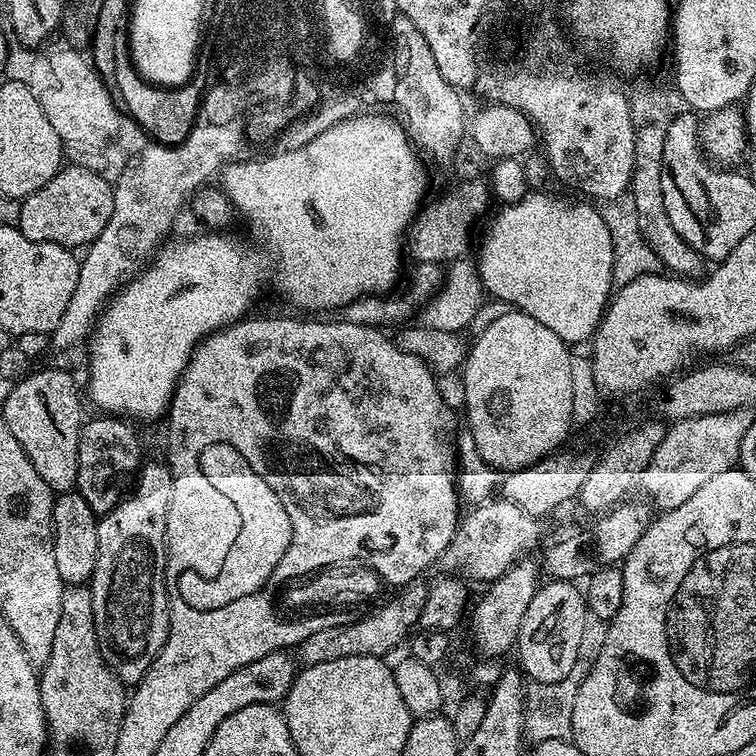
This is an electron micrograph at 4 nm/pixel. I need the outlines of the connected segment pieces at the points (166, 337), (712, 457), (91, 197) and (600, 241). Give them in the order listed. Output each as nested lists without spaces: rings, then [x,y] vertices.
[[[355,114],[349,116],[347,120],[341,121],[339,124],[333,125],[332,128],[326,130],[324,133],[318,134],[313,141],[308,142],[300,149],[294,149],[290,151],[281,151],[279,153],[280,156],[274,156],[270,160],[264,160],[262,162],[258,162],[256,160],[242,160],[243,158],[237,159],[235,162],[229,163],[227,167],[223,169],[222,175],[224,175],[224,184],[222,183],[222,191],[225,195],[228,196],[229,202],[232,204],[233,209],[237,213],[240,212],[242,215],[248,219],[248,224],[252,227],[252,236],[256,239],[257,248],[243,248],[242,245],[239,244],[238,241],[235,240],[232,236],[224,236],[228,234],[221,234],[216,230],[204,230],[201,236],[188,236],[185,240],[172,240],[169,239],[167,242],[161,243],[154,259],[151,261],[150,266],[145,267],[143,270],[136,273],[135,276],[132,277],[131,280],[127,281],[121,287],[120,291],[113,295],[112,299],[108,301],[107,304],[104,305],[95,325],[94,331],[90,336],[90,345],[92,344],[92,352],[90,348],[90,355],[86,360],[86,373],[88,372],[88,376],[92,381],[88,384],[88,392],[92,395],[92,400],[94,403],[100,407],[99,411],[104,414],[111,414],[117,418],[127,418],[129,421],[137,422],[136,420],[156,420],[165,415],[168,411],[169,404],[172,403],[172,396],[176,392],[176,383],[180,380],[180,375],[184,373],[184,368],[190,362],[190,358],[192,357],[192,351],[196,349],[197,344],[200,343],[201,340],[205,340],[207,336],[212,335],[213,332],[219,332],[220,329],[228,327],[229,324],[235,324],[237,320],[245,319],[249,315],[248,307],[251,306],[252,303],[256,300],[256,295],[260,292],[260,287],[264,284],[264,279],[267,278],[268,275],[272,272],[272,267],[276,264],[276,276],[280,279],[280,292],[284,296],[288,296],[288,300],[292,304],[297,304],[300,308],[309,308],[309,313],[312,314],[324,314],[320,312],[324,312],[327,308],[333,308],[333,310],[339,310],[345,308],[347,304],[350,302],[354,302],[360,296],[374,296],[377,294],[383,294],[385,292],[391,292],[393,289],[397,287],[398,281],[402,276],[402,268],[400,272],[400,251],[401,254],[405,251],[406,248],[406,233],[408,229],[412,225],[412,221],[415,219],[418,212],[420,212],[422,205],[425,203],[426,197],[424,198],[424,191],[428,188],[428,176],[424,173],[424,164],[425,161],[421,159],[418,155],[417,149],[414,147],[411,140],[408,139],[407,131],[403,127],[400,128],[395,124],[394,121],[391,120],[388,116],[364,116],[365,114]]]
[[[739,408],[736,412],[702,414],[696,418],[675,421],[665,431],[662,442],[658,450],[654,450],[654,458],[650,458],[646,470],[642,470],[639,487],[648,491],[647,499],[657,509],[667,510],[682,506],[682,502],[686,502],[686,498],[690,498],[690,494],[694,494],[698,486],[706,486],[706,482],[710,482],[714,474],[722,474],[725,470],[737,467],[739,446],[742,445],[743,435],[753,421],[753,413],[746,408]]]
[[[72,162],[61,167],[54,178],[42,186],[42,190],[34,190],[34,194],[19,201],[18,208],[18,227],[26,238],[30,238],[30,242],[50,242],[63,248],[80,250],[96,240],[102,230],[106,230],[110,214],[114,214],[114,194],[112,184],[104,176],[84,168],[79,162]]]
[[[532,190],[518,202],[497,207],[496,217],[488,224],[488,229],[484,232],[484,241],[480,244],[480,256],[478,255],[478,265],[481,282],[485,293],[491,299],[506,302],[513,309],[530,314],[530,318],[538,318],[542,326],[554,330],[558,338],[562,338],[564,343],[575,346],[585,340],[591,341],[596,334],[596,327],[600,325],[600,320],[604,316],[604,310],[610,303],[610,297],[614,292],[614,281],[612,271],[614,270],[614,242],[610,238],[610,230],[606,230],[606,222],[602,218],[600,208],[595,203],[589,202],[584,198],[571,200],[568,196],[551,196],[548,190]]]

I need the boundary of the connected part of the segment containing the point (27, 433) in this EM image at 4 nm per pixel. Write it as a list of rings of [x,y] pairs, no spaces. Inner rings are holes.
[[[55,366],[44,368],[41,372],[32,372],[25,380],[13,383],[6,402],[2,405],[2,418],[10,426],[10,434],[18,438],[26,458],[34,462],[34,470],[42,474],[42,482],[52,488],[53,493],[73,491],[78,478],[78,438],[82,427],[80,420],[80,392],[76,389],[76,380],[71,371]]]

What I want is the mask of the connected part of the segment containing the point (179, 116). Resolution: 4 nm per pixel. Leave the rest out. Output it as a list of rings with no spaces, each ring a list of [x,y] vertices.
[[[124,38],[114,42],[114,55],[116,56],[114,78],[118,78],[119,99],[127,115],[131,116],[148,136],[152,135],[153,141],[173,146],[181,144],[191,134],[192,127],[196,124],[196,115],[206,91],[206,84],[199,78],[193,78],[179,86],[153,86],[137,72],[136,65],[132,63],[129,41]]]

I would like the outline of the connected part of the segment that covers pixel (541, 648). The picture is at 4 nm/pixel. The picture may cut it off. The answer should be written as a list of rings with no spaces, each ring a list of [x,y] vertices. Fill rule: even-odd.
[[[549,579],[539,585],[531,599],[515,642],[515,647],[520,650],[519,667],[529,681],[537,680],[543,684],[562,682],[562,678],[574,670],[574,662],[582,655],[583,648],[580,647],[584,644],[590,613],[585,593],[576,588],[579,587],[567,580]]]

